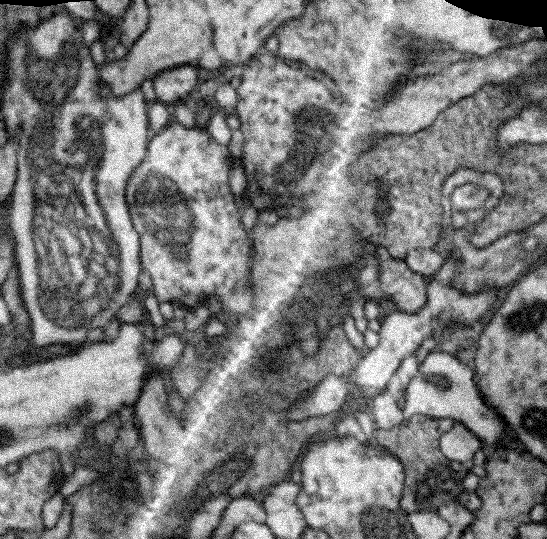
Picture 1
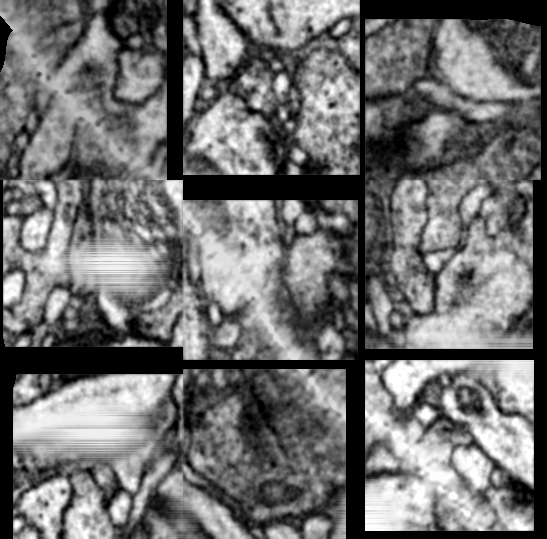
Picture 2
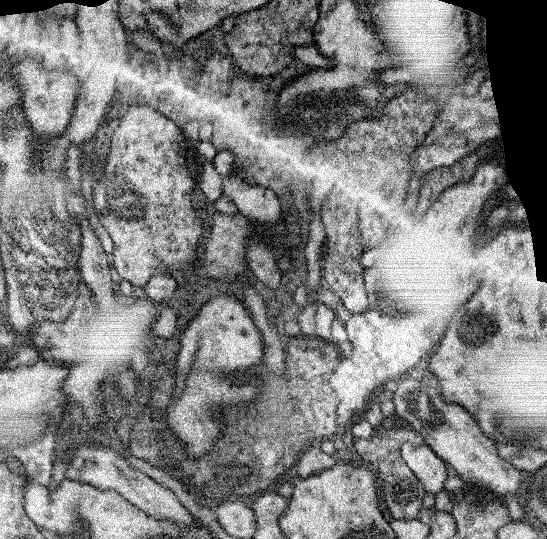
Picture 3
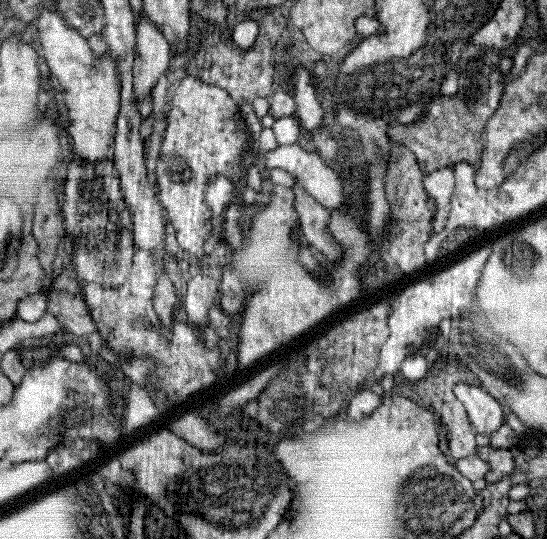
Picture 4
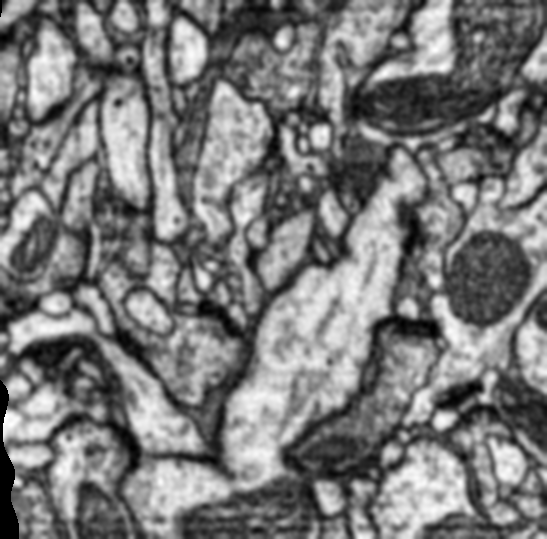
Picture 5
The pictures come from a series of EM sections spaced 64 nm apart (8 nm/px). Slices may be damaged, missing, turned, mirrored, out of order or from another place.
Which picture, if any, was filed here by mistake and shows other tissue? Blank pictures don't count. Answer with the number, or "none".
none

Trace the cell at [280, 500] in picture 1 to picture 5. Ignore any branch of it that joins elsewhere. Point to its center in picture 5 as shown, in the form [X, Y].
[362, 491]

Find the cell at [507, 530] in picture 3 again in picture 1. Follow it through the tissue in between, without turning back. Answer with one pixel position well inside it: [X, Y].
[540, 537]

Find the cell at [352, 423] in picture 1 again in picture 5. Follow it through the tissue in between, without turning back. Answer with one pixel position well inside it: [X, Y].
[392, 452]

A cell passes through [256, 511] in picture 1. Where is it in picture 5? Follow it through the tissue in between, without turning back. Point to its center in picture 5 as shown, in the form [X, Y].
[331, 496]

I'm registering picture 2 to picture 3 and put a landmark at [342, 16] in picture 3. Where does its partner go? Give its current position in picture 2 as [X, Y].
[454, 50]

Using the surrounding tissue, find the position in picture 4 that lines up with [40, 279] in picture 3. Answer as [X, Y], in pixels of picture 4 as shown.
[100, 255]

